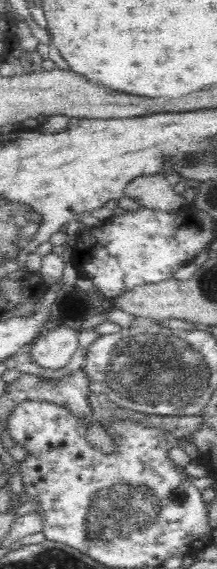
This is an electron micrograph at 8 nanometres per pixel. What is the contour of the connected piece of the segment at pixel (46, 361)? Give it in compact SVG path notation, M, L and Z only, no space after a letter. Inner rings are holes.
M68 326L42 333L28 348L30 359L40 369L62 369L78 350L78 332Z

